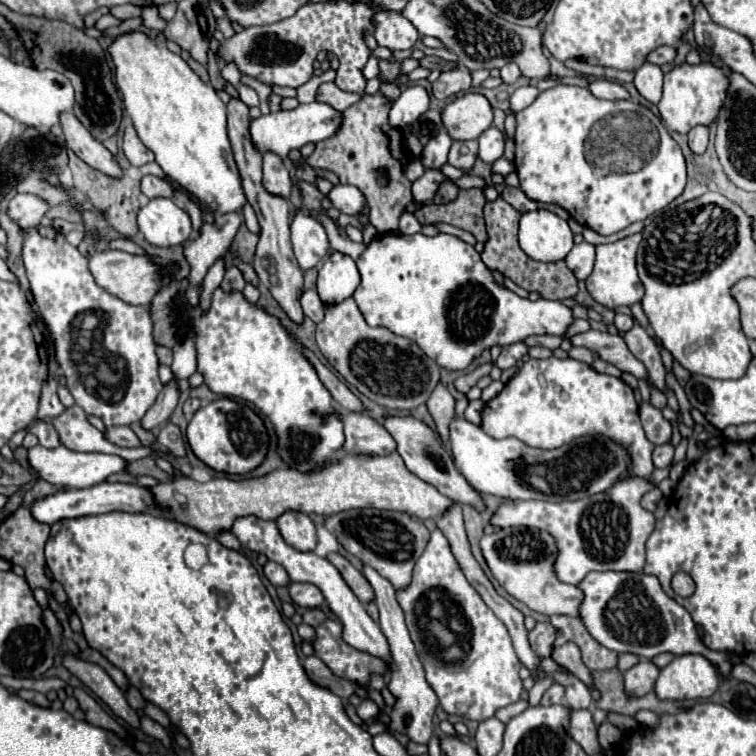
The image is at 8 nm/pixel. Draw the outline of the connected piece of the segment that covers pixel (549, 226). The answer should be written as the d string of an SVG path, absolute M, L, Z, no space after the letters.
M537 209L523 213L519 221L518 240L521 249L535 261L561 261L573 247L573 233L567 221L555 213Z

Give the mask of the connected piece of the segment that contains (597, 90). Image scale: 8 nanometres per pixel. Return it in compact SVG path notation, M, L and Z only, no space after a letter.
M603 79L593 81L589 85L589 91L599 99L629 99L627 89L615 81L603 81Z

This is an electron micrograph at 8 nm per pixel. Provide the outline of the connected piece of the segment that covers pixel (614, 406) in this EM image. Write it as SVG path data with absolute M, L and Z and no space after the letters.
M571 357L527 359L523 367L519 369L519 373L505 385L505 389L497 397L493 397L489 403L485 403L481 427L487 435L495 439L517 437L529 447L537 447L537 449L559 449L563 443L571 443L573 439L583 437L583 435L605 435L611 441L619 443L631 457L631 475L649 477L653 473L651 451L655 445L645 437L645 431L641 427L633 389L623 379L597 373L587 363L575 361Z

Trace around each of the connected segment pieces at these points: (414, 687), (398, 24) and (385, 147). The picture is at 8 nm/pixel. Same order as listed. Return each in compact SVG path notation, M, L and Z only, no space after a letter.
M373 567L363 569L363 575L367 577L367 581L373 587L375 593L375 601L379 607L379 627L383 631L383 635L389 641L389 653L391 653L391 681L389 681L389 691L397 697L397 703L391 711L391 729L393 731L401 731L405 735L409 735L411 741L415 743L427 743L433 735L433 713L439 705L439 699L435 695L435 691L429 687L429 683L425 681L425 671L423 665L415 653L415 647L411 643L409 631L405 627L405 619L403 619L403 611L395 599L395 589L393 585L383 579Z
M377 11L375 19L375 39L381 47L391 51L397 49L411 49L413 43L419 39L417 29L397 11Z
M381 93L365 95L359 103L343 111L345 121L335 137L321 141L313 155L305 161L297 161L297 165L307 163L313 169L333 171L341 183L355 185L363 193L369 207L369 221L379 233L399 233L399 217L413 203L411 181L403 175L405 151L401 143L401 131L389 125L389 107L389 99Z

